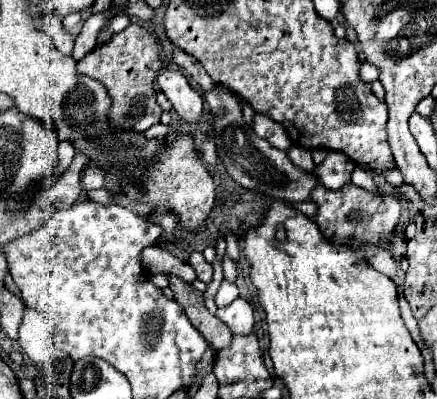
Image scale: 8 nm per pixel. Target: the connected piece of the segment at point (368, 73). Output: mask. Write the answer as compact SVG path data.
M364 61L364 63L362 63L362 69L360 69L360 79L362 79L364 83L374 83L378 77L380 77L378 69L376 69L372 63Z

